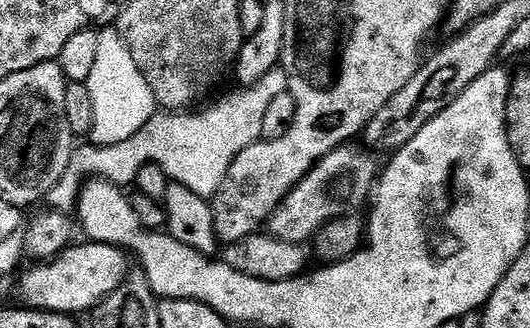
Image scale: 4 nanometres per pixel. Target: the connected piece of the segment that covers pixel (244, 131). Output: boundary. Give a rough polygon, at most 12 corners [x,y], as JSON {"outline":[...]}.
{"outline":[[276,68],[202,114],[162,109],[123,144],[78,145],[48,205],[143,164],[212,200],[286,93]]}

